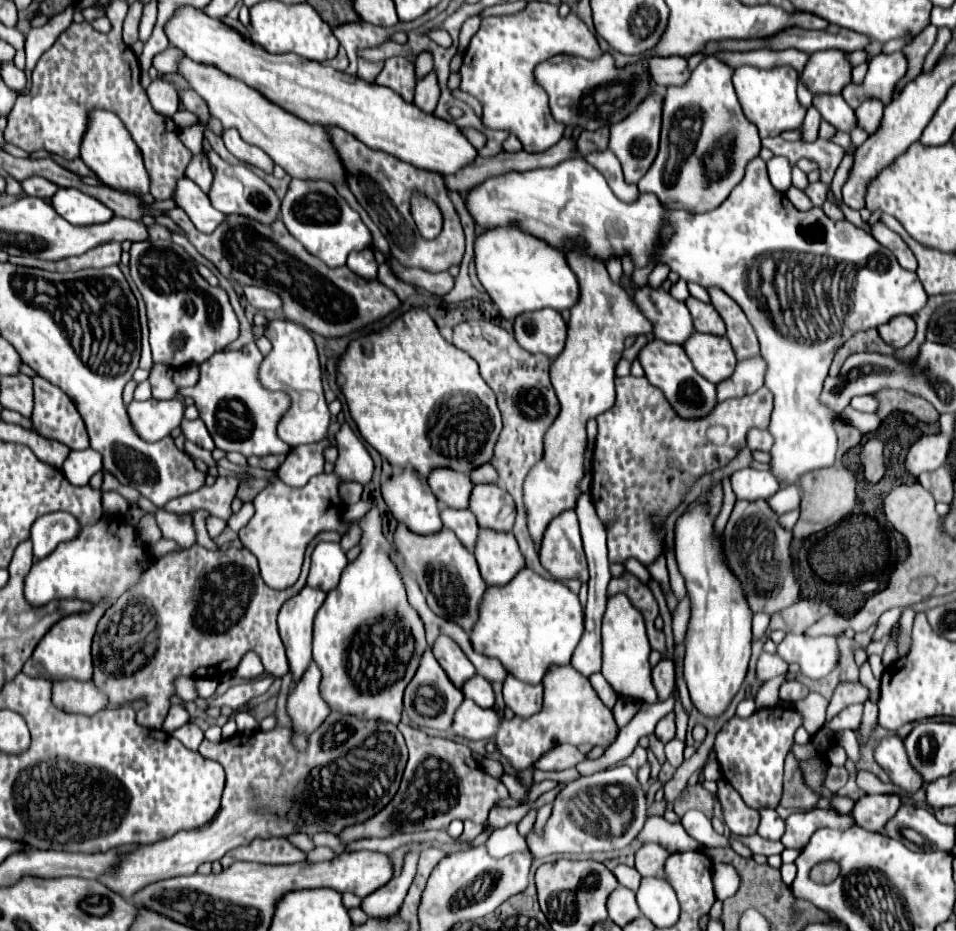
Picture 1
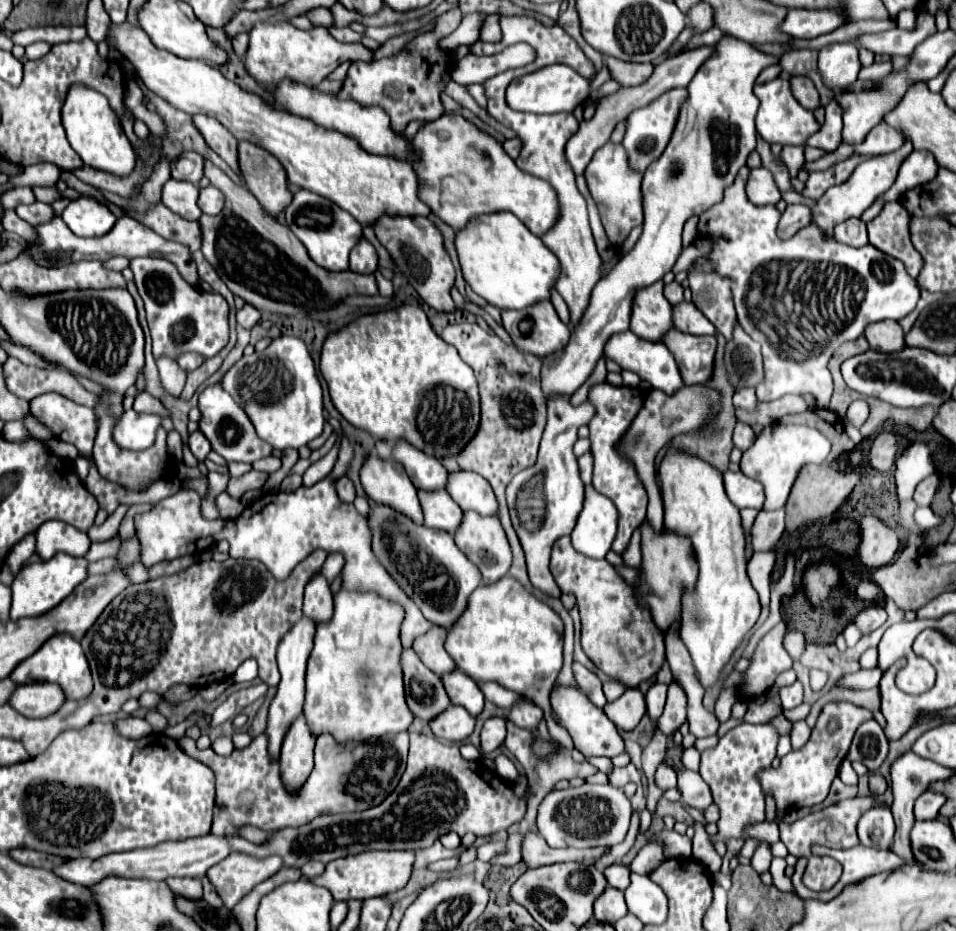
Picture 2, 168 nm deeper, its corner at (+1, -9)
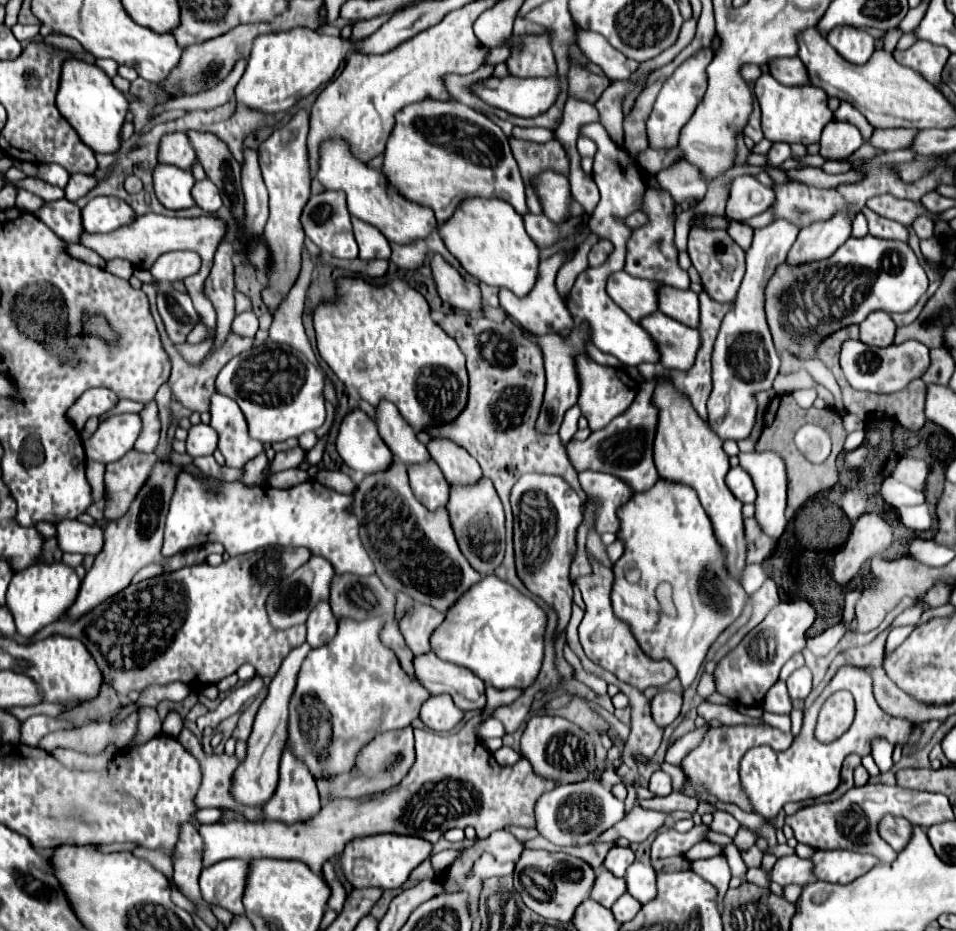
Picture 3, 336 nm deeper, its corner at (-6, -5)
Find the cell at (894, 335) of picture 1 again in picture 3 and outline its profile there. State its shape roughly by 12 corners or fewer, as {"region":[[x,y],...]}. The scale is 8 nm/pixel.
{"region":[[873,311],[859,323],[865,345],[887,347],[895,323],[885,311]]}

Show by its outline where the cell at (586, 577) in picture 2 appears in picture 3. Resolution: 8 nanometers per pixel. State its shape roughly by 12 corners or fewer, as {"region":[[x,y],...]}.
{"region":[[593,563],[577,585],[585,655],[639,691],[677,677],[649,659],[611,611],[613,571]]}

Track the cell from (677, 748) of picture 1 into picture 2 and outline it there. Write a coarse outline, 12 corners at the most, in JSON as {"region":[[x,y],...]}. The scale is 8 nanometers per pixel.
{"region":[[666,763],[656,771],[656,785],[664,791],[676,787],[676,773]]}

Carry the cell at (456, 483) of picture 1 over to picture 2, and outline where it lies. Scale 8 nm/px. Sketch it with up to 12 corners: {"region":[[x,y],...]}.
{"region":[[396,443],[394,457],[418,489],[448,485],[446,467],[422,451]]}

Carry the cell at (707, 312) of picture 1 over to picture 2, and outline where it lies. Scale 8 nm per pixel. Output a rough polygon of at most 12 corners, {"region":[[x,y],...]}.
{"region":[[694,303],[672,307],[676,329],[690,335],[716,335],[716,327]]}

